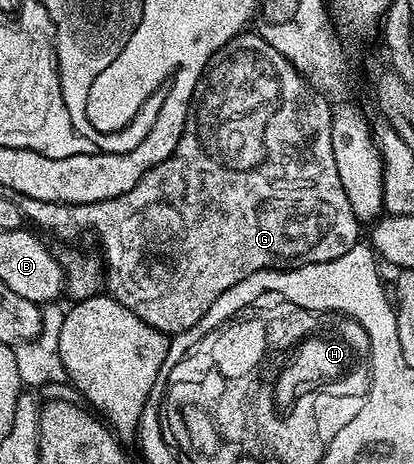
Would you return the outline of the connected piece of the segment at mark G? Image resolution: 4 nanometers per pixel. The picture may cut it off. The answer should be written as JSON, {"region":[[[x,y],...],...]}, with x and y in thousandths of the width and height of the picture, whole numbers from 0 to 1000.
{"region":[[[587,69],[553,103],[539,106],[498,144],[493,183],[483,209],[464,237],[464,252],[452,261],[415,336],[386,353],[377,353],[309,414],[249,435],[205,435],[171,440],[164,435],[99,435],[85,427],[60,429],[51,438],[56,463],[82,478],[94,478],[111,494],[150,513],[184,513],[220,496],[246,511],[244,554],[251,558],[251,599],[261,610],[263,631],[283,651],[300,655],[329,681],[386,713],[389,720],[418,724],[459,711],[486,690],[493,672],[512,664],[512,655],[551,621],[560,621],[580,603],[609,595],[621,582],[671,578],[684,569],[756,569],[761,565],[800,565],[850,532],[867,528],[865,494],[870,481],[855,463],[843,438],[831,397],[814,369],[804,328],[802,228],[795,228],[790,205],[771,198],[742,170],[676,116],[657,95],[647,95],[618,69]]]}

